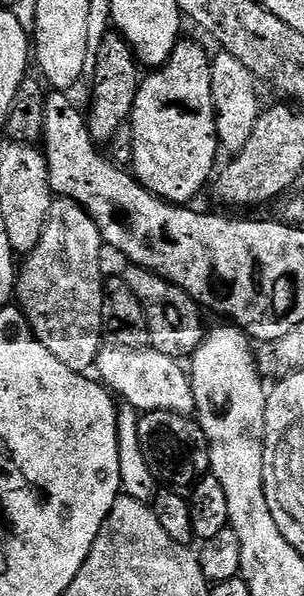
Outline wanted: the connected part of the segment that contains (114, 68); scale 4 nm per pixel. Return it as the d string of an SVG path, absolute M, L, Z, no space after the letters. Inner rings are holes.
M109 33L104 37L96 55L96 63L91 68L94 87L86 118L90 137L96 144L108 144L130 118L133 103L136 101L136 91L141 84L141 72L139 73L137 67L139 68L139 63L134 50L122 34Z

